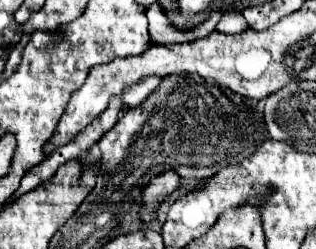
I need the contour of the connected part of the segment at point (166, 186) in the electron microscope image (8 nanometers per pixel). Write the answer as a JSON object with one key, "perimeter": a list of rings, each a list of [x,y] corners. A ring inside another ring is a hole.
{"perimeter":[[[166,172],[164,176],[158,176],[158,178],[146,188],[146,192],[144,192],[146,204],[142,206],[142,210],[144,210],[142,222],[152,222],[152,220],[156,218],[156,214],[154,214],[156,202],[162,200],[162,198],[166,198],[166,196],[170,196],[170,194],[178,188],[178,180],[180,180],[180,176],[178,176],[176,172]]]}

